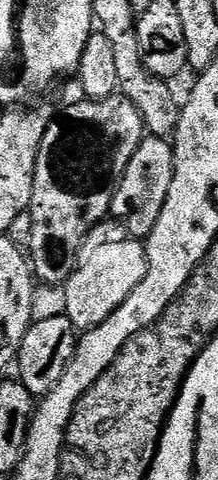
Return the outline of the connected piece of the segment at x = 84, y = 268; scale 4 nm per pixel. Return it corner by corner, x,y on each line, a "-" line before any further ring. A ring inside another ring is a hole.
108,218
95,224
82,242
74,274
62,285
66,294
64,315
78,330
97,328
146,278
148,273
148,249
145,241
131,236
119,222

